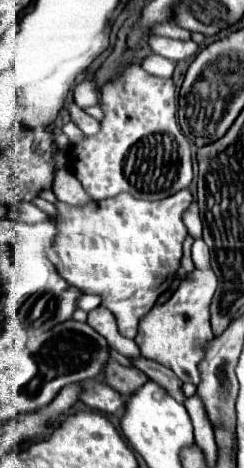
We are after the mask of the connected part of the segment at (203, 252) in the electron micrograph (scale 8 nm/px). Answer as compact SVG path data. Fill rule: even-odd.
M201 239L193 243L193 263L197 269L211 269L211 255Z

